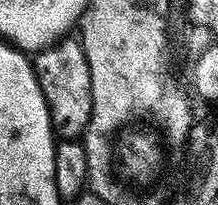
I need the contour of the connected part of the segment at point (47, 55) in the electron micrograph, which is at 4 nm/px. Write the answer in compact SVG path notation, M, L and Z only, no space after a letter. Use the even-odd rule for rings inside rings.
M63 38L49 47L42 48L37 52L33 65L38 72L38 80L46 97L50 122L53 123L55 132L67 139L76 139L86 130L92 113L92 81L81 42L77 38L70 38Z

